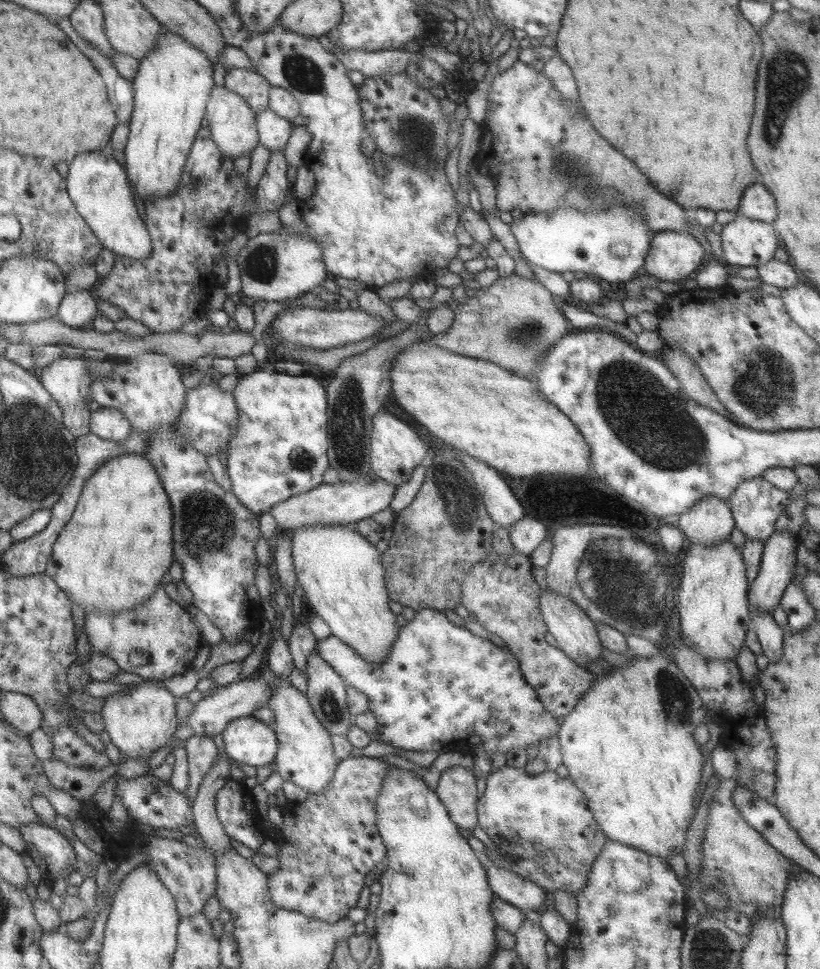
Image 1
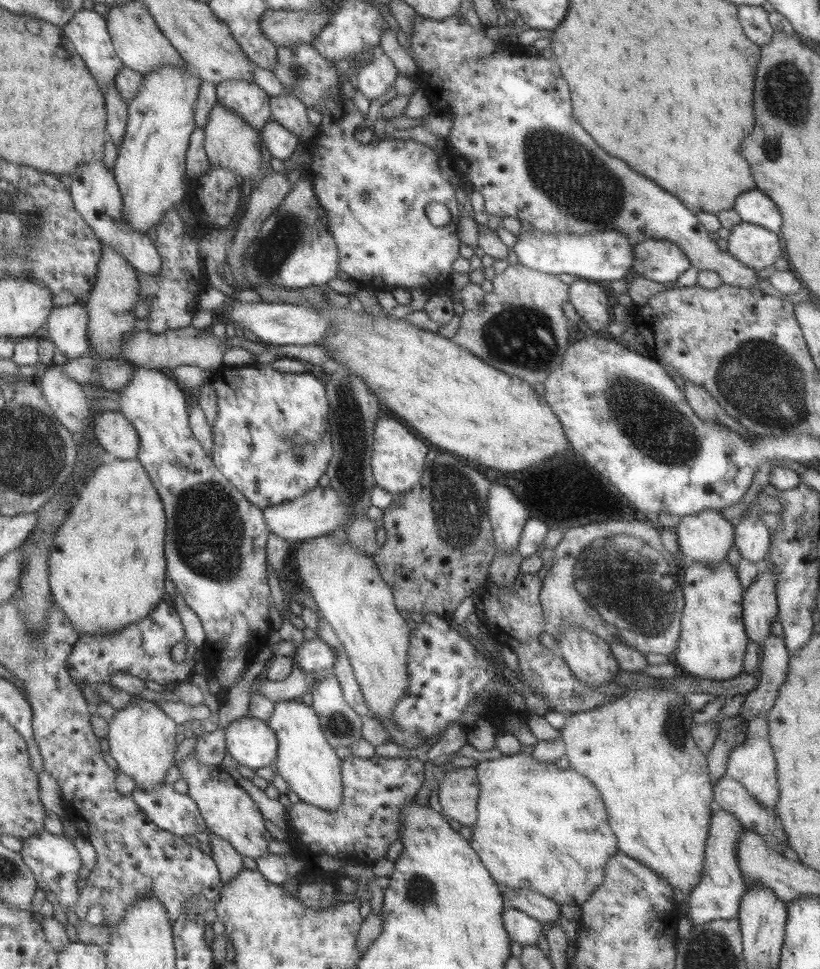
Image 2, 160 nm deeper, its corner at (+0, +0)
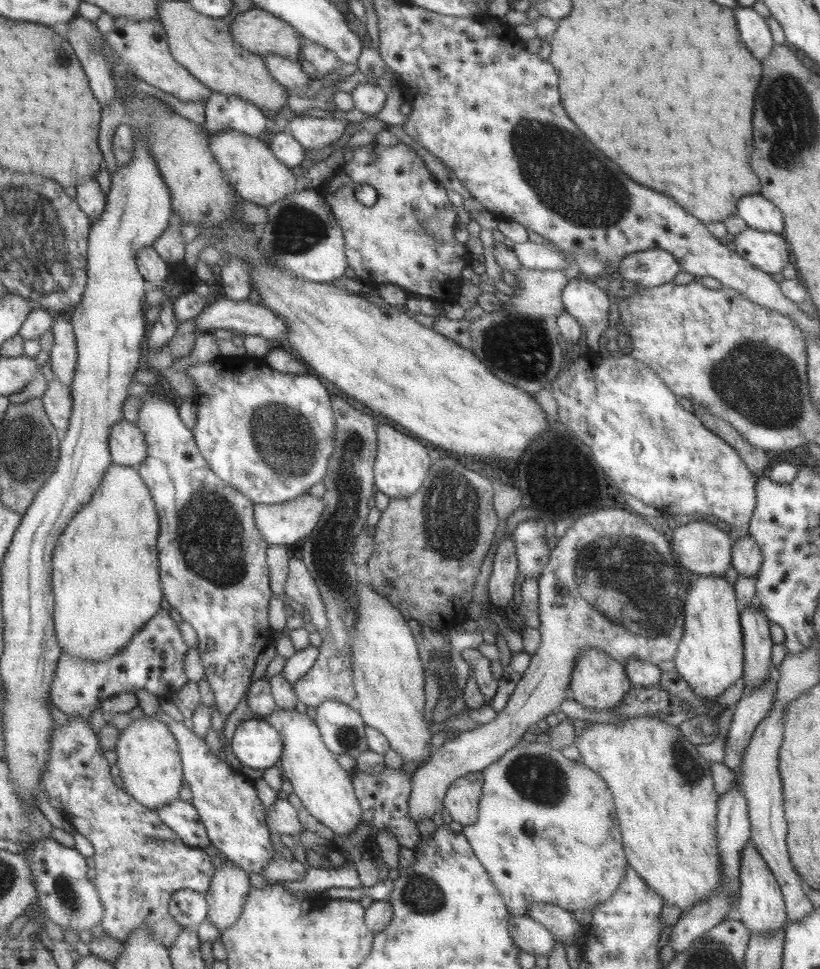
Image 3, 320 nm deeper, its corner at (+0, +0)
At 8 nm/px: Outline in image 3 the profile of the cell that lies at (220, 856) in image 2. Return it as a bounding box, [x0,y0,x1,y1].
[204,860,250,932]

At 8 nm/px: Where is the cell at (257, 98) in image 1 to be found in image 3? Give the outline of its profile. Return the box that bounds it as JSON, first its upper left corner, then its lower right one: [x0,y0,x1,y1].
[204,92,267,137]

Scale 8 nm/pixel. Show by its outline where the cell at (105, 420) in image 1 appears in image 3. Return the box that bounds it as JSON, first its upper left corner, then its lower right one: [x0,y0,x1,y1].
[108,419,147,469]

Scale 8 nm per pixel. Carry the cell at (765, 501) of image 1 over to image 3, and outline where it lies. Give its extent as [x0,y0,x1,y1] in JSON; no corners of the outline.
[730,534,761,576]

